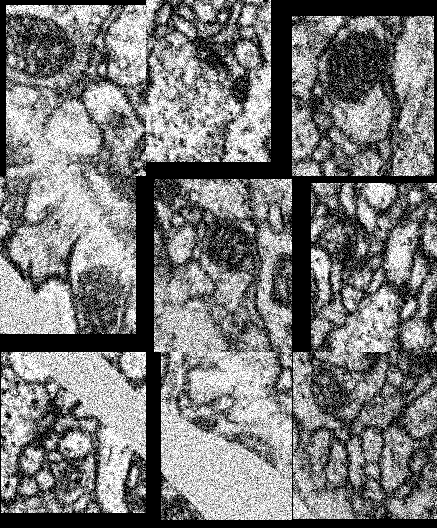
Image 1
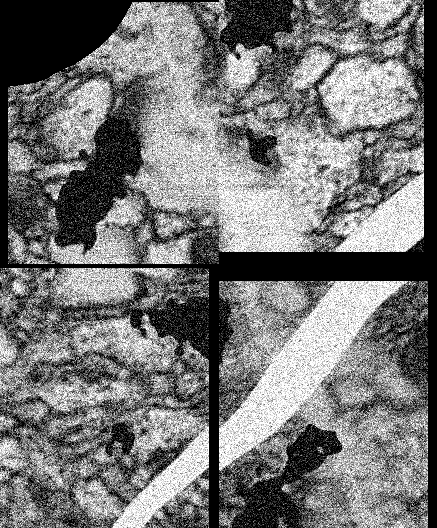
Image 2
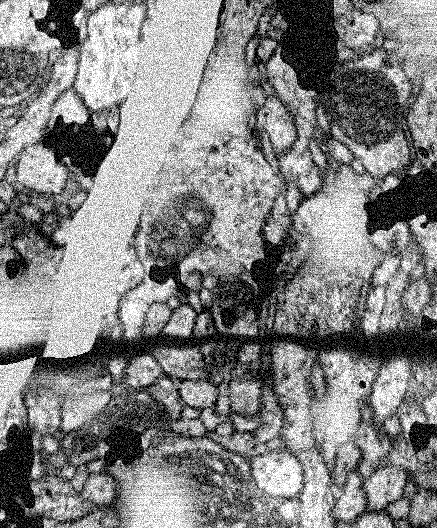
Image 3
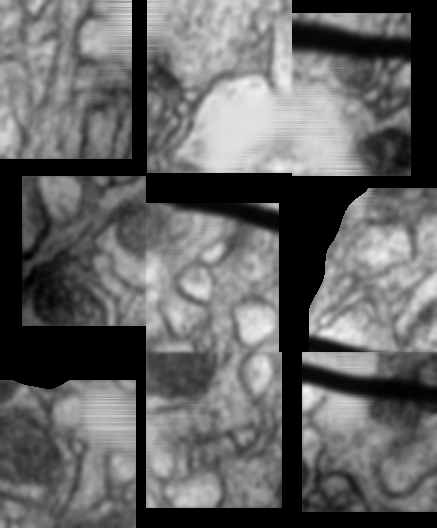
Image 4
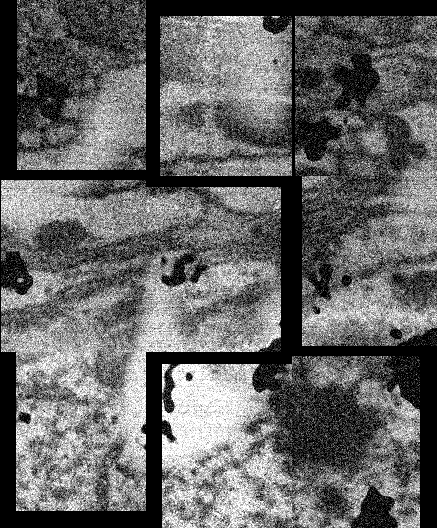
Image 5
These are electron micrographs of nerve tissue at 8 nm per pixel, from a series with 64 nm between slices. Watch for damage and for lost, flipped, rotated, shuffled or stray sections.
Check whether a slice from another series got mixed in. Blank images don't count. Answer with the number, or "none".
5

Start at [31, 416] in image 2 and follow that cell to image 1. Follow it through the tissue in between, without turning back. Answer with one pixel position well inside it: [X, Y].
[319, 448]

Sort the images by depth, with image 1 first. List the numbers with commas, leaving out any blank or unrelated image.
1, 4, 3, 2

